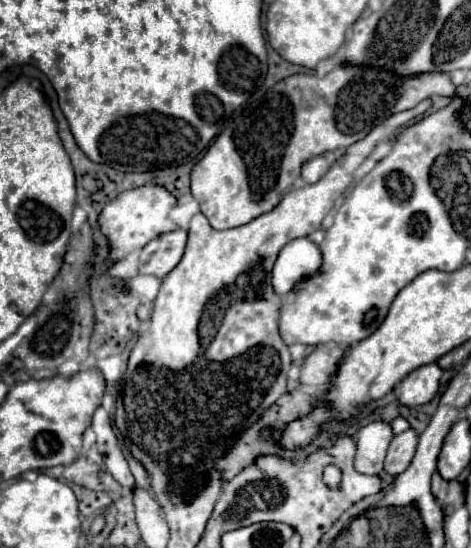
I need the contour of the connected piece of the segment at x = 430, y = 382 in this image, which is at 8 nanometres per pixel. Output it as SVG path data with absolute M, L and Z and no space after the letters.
M436 363L422 365L414 369L400 385L398 385L398 399L402 405L414 407L432 401L440 387L442 369Z

